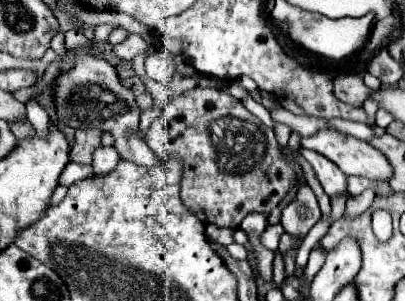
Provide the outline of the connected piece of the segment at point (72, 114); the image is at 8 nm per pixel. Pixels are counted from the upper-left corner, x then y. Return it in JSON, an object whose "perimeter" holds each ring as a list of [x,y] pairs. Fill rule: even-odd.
{"perimeter":[[[78,56],[72,70],[56,80],[56,110],[60,120],[72,128],[98,128],[110,132],[114,136],[114,148],[118,150],[120,158],[144,166],[154,166],[158,162],[154,152],[150,152],[148,144],[140,136],[140,108],[132,90],[120,82],[114,66],[106,60]]]}

